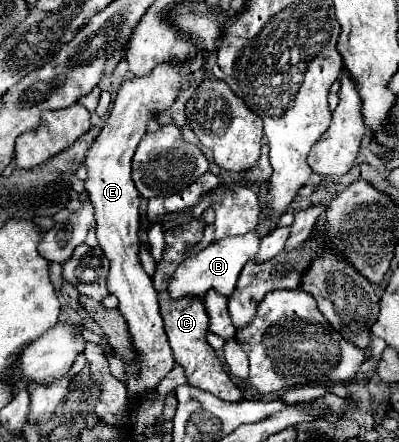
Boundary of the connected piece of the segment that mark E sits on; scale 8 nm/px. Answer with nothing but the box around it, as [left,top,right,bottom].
[85,54,203,402]

